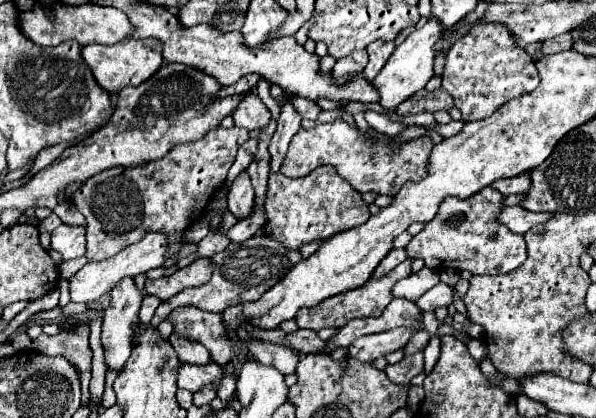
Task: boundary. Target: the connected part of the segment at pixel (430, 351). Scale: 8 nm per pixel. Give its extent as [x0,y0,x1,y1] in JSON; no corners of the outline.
[423,335,441,375]

